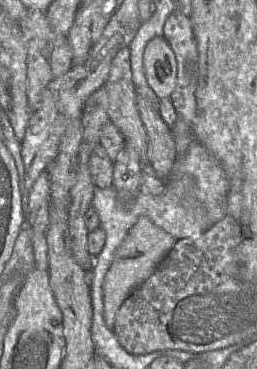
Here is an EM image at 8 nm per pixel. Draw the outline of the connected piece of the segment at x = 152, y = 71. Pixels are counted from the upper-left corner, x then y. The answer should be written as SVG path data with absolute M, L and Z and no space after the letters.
M163 36L154 37L147 43L143 66L147 82L158 99L170 99L177 82L177 60Z

